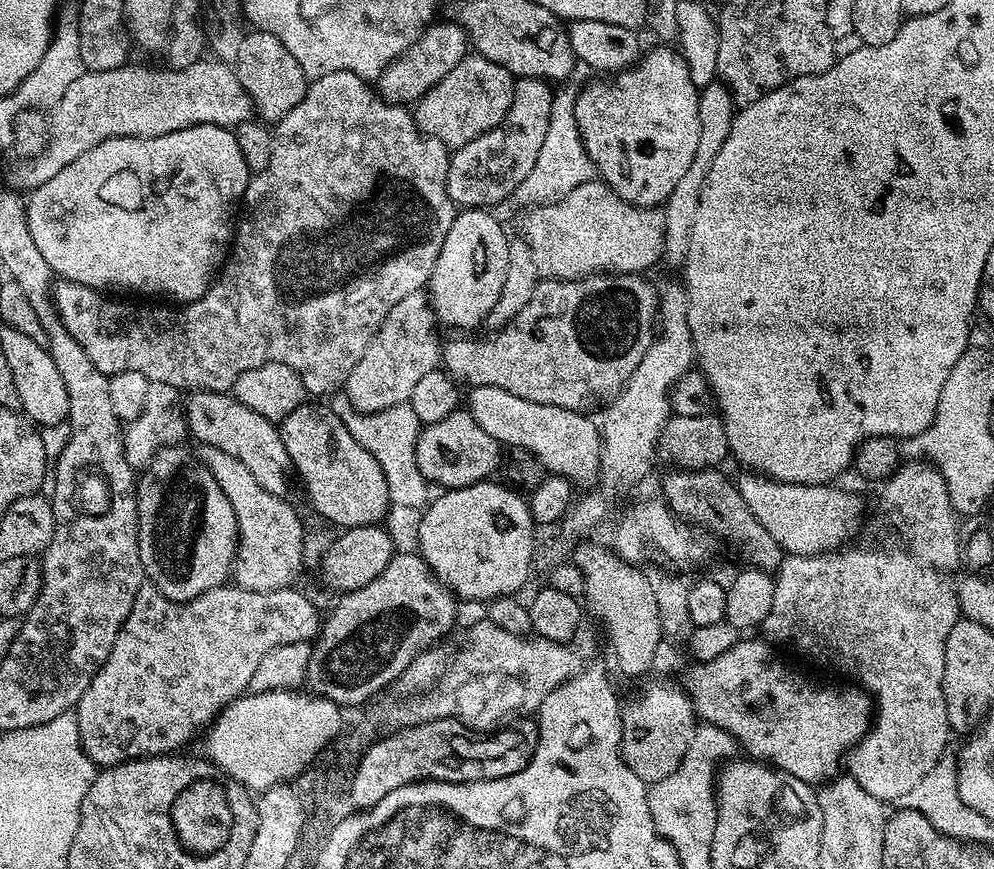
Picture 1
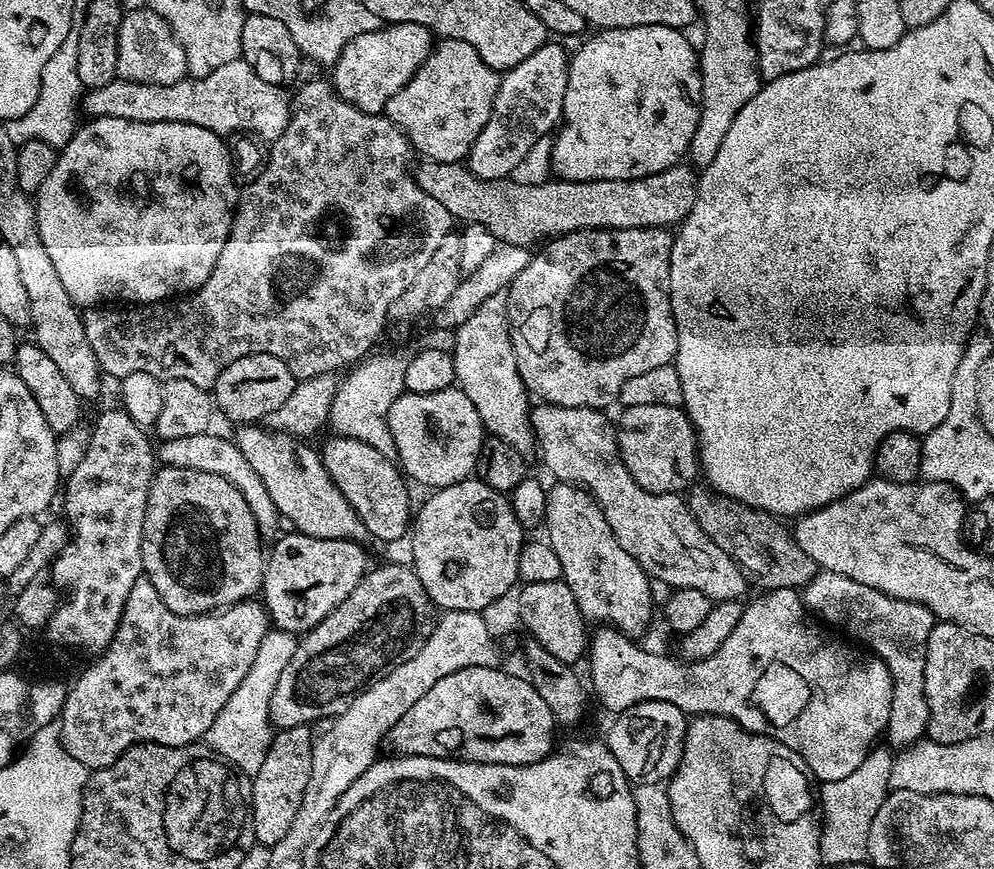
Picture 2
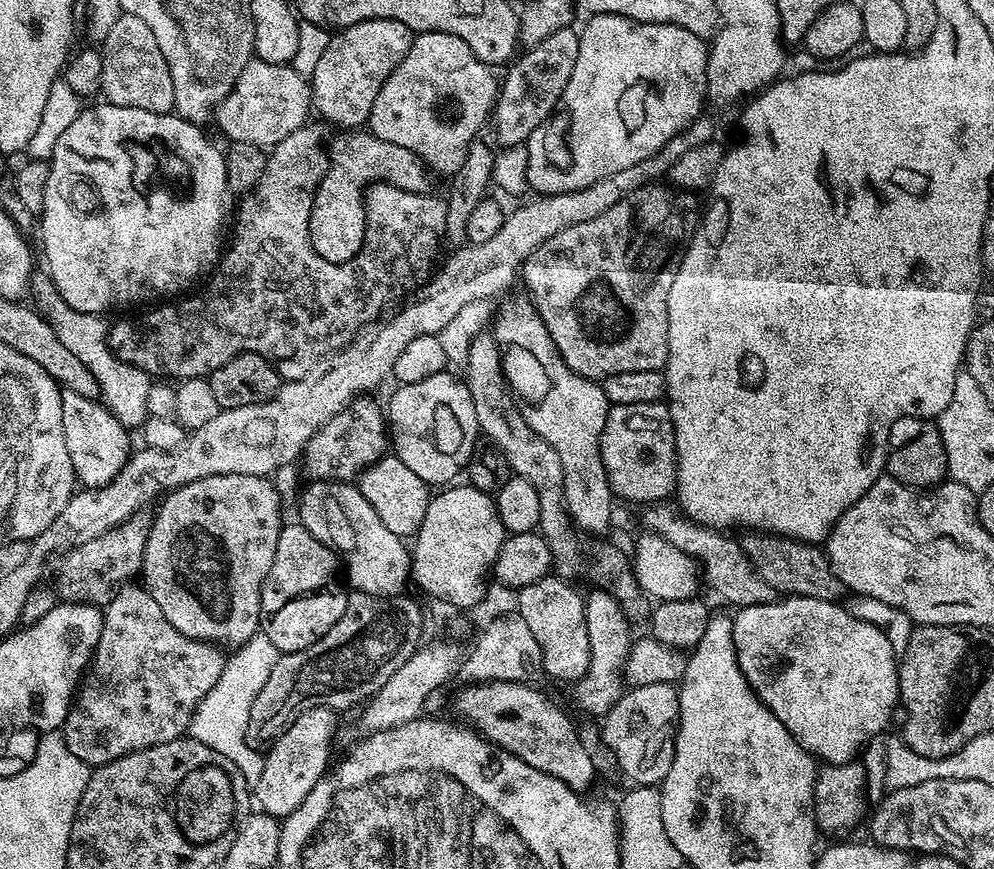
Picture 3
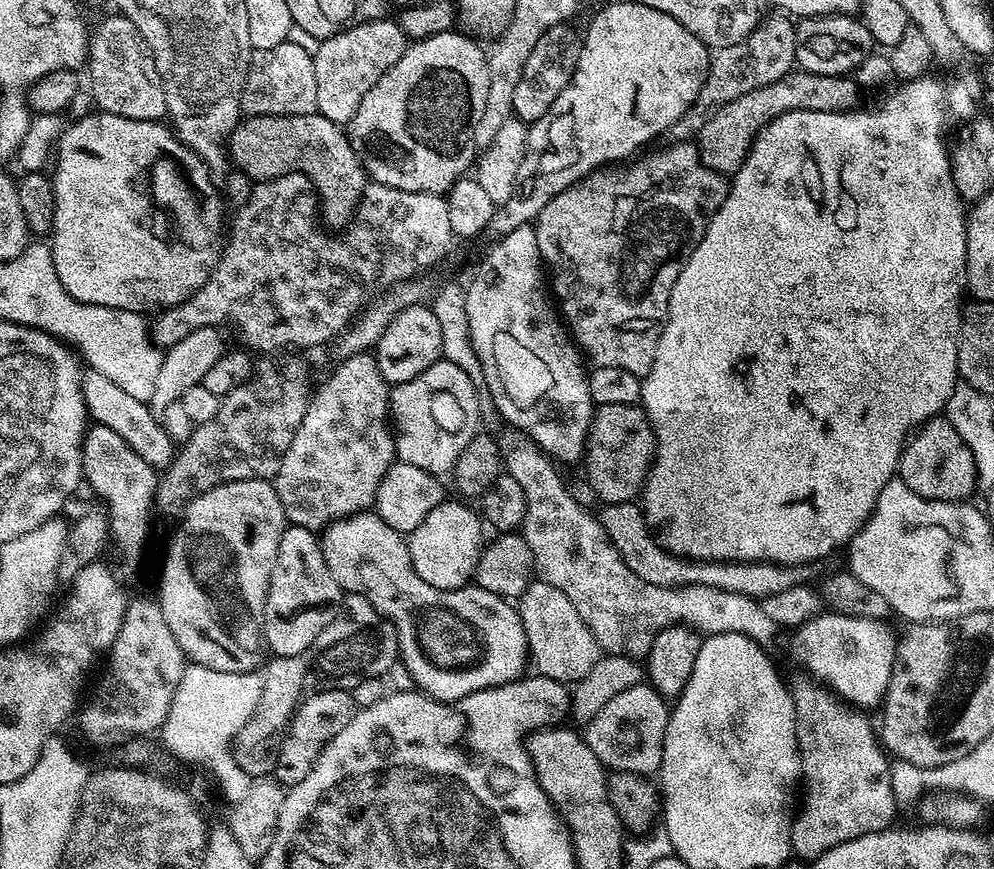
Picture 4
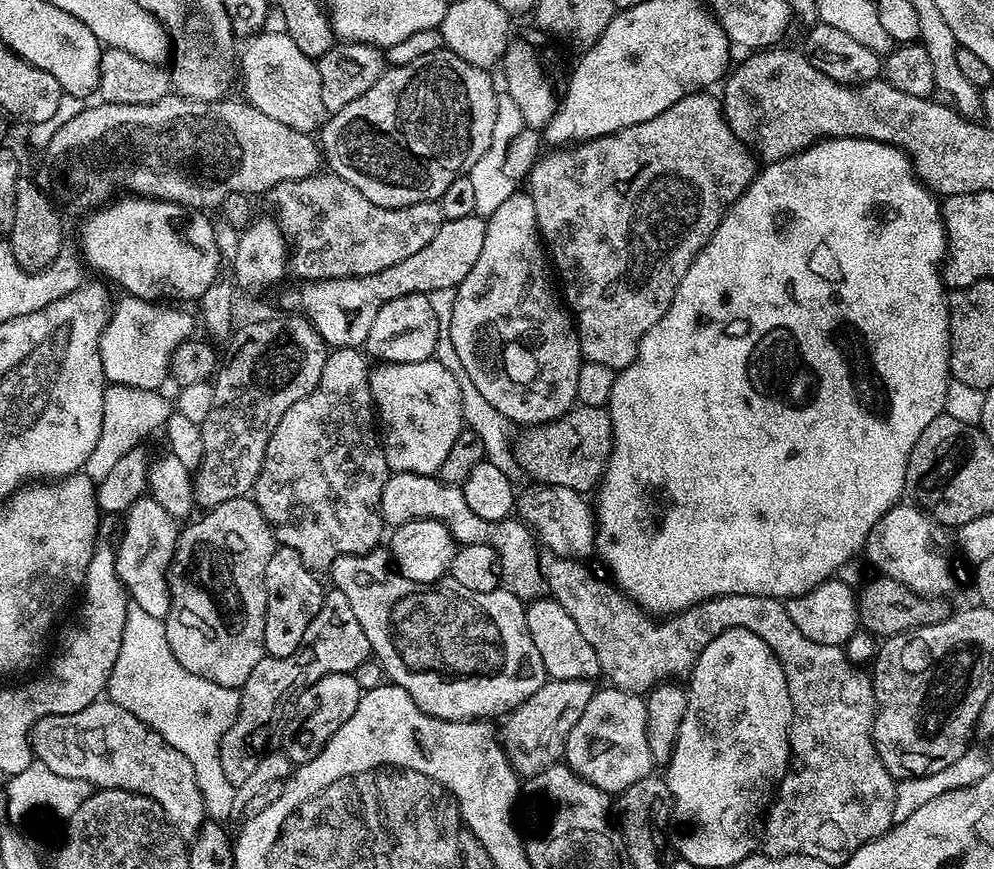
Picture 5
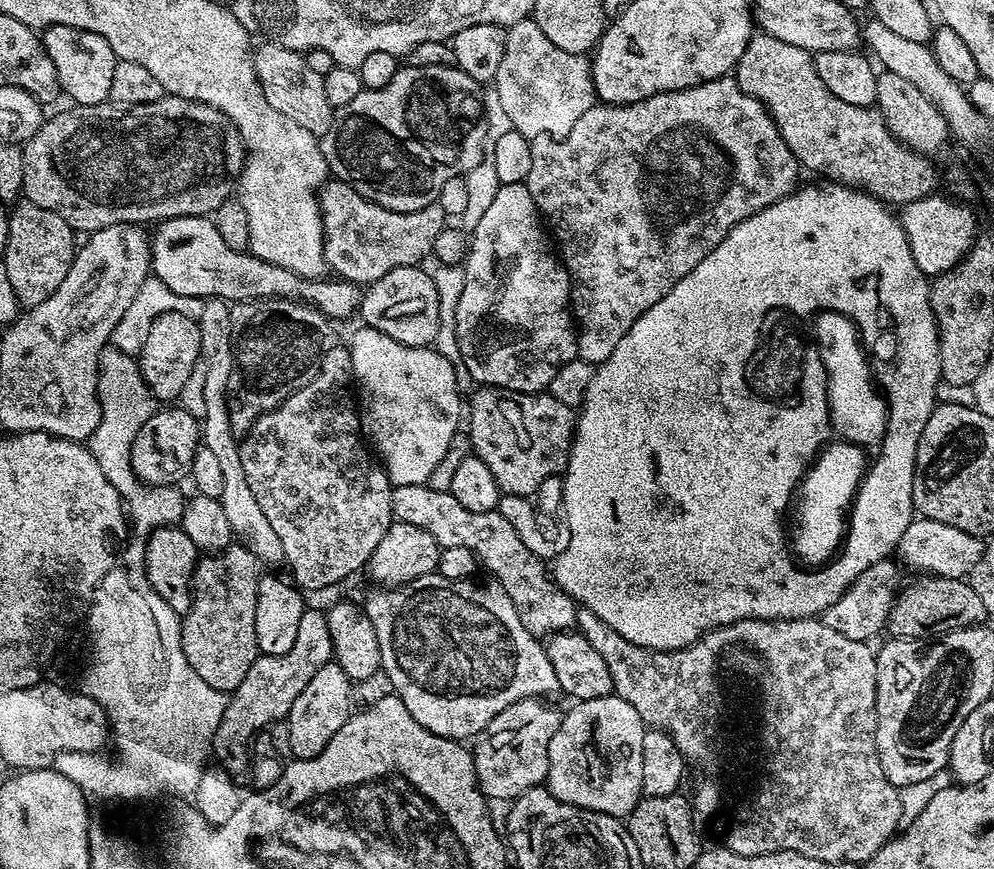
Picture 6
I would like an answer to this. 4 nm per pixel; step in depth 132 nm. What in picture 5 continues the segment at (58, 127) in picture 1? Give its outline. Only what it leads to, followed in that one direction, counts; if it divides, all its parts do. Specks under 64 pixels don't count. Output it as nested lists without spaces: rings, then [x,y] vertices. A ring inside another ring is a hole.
[[[261,30],[255,36],[247,37],[245,46],[238,56],[238,72],[239,75],[244,75],[244,92],[249,104],[253,104],[258,110],[262,110],[262,114],[270,114],[270,118],[274,118],[277,122],[282,122],[282,126],[290,126],[299,132],[315,133],[317,130],[324,127],[324,121],[329,115],[328,107],[322,102],[322,78],[318,74],[318,63],[313,57],[302,54],[302,50],[298,50],[298,46],[294,46],[294,38],[288,36],[287,31],[279,30],[280,32],[268,32],[269,30]]]

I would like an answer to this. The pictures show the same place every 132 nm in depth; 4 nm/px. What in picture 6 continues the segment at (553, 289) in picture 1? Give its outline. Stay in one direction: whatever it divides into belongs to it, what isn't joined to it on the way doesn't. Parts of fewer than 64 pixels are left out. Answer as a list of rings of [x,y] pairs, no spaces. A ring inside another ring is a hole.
[[[731,75],[719,76],[717,80],[702,82],[698,86],[683,88],[677,92],[654,94],[633,104],[596,102],[582,118],[578,118],[568,136],[561,140],[551,136],[534,137],[530,140],[529,152],[530,172],[526,183],[537,208],[540,209],[541,217],[550,229],[551,239],[568,272],[568,279],[572,281],[572,314],[578,329],[576,355],[593,366],[606,362],[606,358],[614,354],[614,346],[622,342],[630,326],[634,326],[634,322],[638,322],[638,318],[646,314],[646,310],[650,310],[654,302],[662,302],[662,298],[670,294],[672,287],[682,278],[686,278],[686,274],[690,274],[690,270],[694,270],[694,266],[698,266],[698,262],[702,262],[702,258],[706,258],[706,254],[710,254],[710,250],[714,250],[714,246],[718,246],[718,242],[722,242],[722,238],[726,238],[726,234],[730,234],[730,230],[734,230],[738,222],[766,210],[766,206],[796,191],[802,175],[799,162],[794,158],[794,154],[790,154],[778,126],[764,109],[763,102],[755,100],[740,89]]]

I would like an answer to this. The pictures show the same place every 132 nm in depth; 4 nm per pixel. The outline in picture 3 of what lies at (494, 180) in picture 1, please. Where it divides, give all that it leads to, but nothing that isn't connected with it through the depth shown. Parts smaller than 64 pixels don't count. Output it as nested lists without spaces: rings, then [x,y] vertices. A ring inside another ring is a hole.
[[[569,26],[562,30],[554,30],[554,34],[527,49],[523,53],[525,56],[520,54],[515,57],[514,63],[507,69],[509,72],[502,76],[498,99],[494,105],[498,145],[509,148],[515,144],[524,144],[530,138],[530,134],[534,134],[534,130],[538,130],[538,126],[542,126],[545,120],[560,108],[566,82],[570,82],[574,62],[578,62],[580,42],[579,31]]]

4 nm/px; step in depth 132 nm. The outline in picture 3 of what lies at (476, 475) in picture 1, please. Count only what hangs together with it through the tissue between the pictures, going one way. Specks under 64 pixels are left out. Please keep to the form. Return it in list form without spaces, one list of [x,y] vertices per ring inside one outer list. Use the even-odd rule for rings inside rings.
[[[445,370],[430,378],[422,378],[422,382],[400,384],[392,401],[386,404],[386,424],[390,429],[390,444],[394,454],[399,460],[406,462],[406,466],[410,466],[410,470],[414,470],[414,474],[418,474],[418,478],[422,478],[429,486],[444,486],[455,481],[452,479],[467,469],[468,459],[478,446],[476,436],[478,437],[480,427],[474,414],[470,390],[459,375],[451,376],[450,373],[451,371]]]

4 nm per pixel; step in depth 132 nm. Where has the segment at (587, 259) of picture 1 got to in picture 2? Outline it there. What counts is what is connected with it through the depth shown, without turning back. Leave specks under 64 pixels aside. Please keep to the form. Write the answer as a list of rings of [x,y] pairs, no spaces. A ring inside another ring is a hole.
[[[427,158],[414,172],[416,185],[442,202],[457,221],[486,226],[502,244],[528,248],[535,240],[585,232],[591,228],[668,228],[679,226],[698,198],[700,177],[691,163],[681,162],[653,176],[637,180],[562,180],[549,178],[543,184],[519,185],[511,178],[483,180],[457,162],[441,164]]]

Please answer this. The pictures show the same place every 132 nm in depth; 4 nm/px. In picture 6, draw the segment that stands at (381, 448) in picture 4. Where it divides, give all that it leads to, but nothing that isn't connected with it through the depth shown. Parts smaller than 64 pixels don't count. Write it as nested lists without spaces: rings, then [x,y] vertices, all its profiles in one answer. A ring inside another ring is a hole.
[[[347,347],[331,348],[320,360],[316,376],[286,402],[262,414],[239,441],[247,485],[266,514],[270,527],[282,542],[285,565],[292,567],[291,579],[305,593],[320,592],[343,582],[363,569],[374,554],[382,534],[394,523],[390,494],[394,485],[362,439],[358,400],[354,395],[352,359]]]

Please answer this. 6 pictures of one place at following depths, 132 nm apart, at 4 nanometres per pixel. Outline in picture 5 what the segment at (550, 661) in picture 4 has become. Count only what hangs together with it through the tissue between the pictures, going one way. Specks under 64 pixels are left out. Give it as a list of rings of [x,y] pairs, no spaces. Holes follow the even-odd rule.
[[[541,598],[531,601],[526,608],[526,630],[530,630],[530,638],[542,657],[547,679],[595,681],[601,675],[598,654],[594,654],[594,646],[586,642],[574,618],[566,614],[566,610],[557,600]]]

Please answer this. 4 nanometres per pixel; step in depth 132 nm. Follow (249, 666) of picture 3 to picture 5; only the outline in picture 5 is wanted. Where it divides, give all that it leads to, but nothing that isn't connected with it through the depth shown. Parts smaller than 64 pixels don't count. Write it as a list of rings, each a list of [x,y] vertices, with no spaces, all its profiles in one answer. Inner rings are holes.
[[[132,606],[126,614],[122,650],[118,650],[118,662],[114,662],[106,696],[111,703],[122,706],[125,712],[134,714],[143,724],[162,734],[174,750],[182,750],[190,758],[200,793],[204,795],[205,813],[213,821],[227,821],[227,816],[236,808],[238,788],[222,774],[220,743],[240,709],[239,691],[190,674],[174,658],[174,650],[166,642],[164,621],[150,618],[146,610]]]

